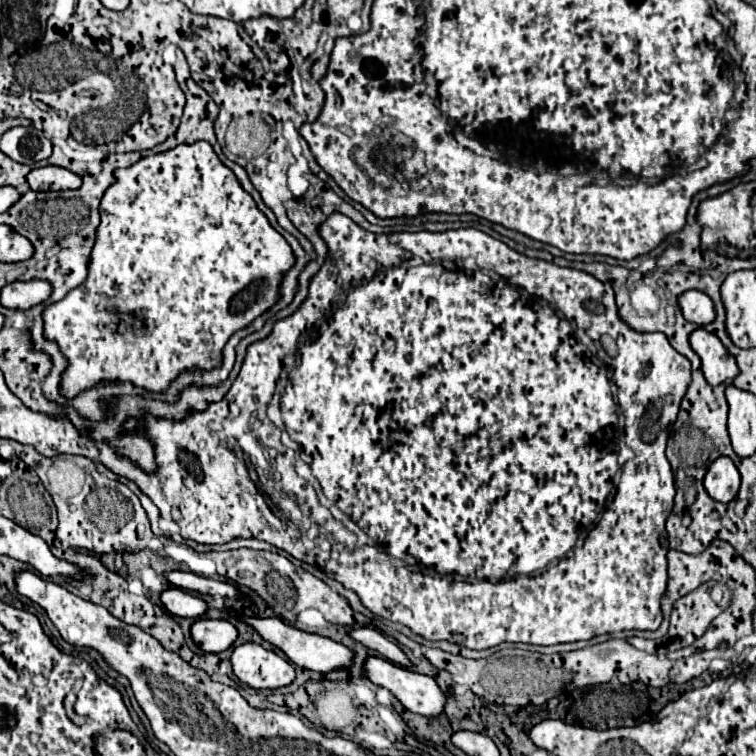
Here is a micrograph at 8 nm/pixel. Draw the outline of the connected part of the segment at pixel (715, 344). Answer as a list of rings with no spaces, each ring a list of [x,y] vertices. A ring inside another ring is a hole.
[[[699,328],[691,334],[689,342],[691,342],[691,348],[701,358],[701,364],[703,364],[701,368],[709,384],[719,386],[739,376],[739,366],[735,362],[735,356],[729,354],[729,350],[715,334]]]

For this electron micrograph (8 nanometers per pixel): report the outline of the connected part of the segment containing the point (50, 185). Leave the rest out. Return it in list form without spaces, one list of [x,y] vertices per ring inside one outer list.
[[[45,166],[31,170],[27,182],[33,190],[69,190],[81,186],[81,176],[61,166]]]

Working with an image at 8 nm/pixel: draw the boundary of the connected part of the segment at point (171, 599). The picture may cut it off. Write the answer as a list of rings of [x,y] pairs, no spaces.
[[[169,588],[161,594],[163,606],[173,614],[173,616],[183,616],[183,618],[199,618],[207,612],[207,602],[199,596],[193,596],[187,590],[181,588]]]

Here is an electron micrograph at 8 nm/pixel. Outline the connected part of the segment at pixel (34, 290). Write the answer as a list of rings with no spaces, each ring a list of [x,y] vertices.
[[[27,280],[27,282],[11,282],[1,290],[1,302],[5,308],[29,310],[51,296],[51,282],[47,280]]]

